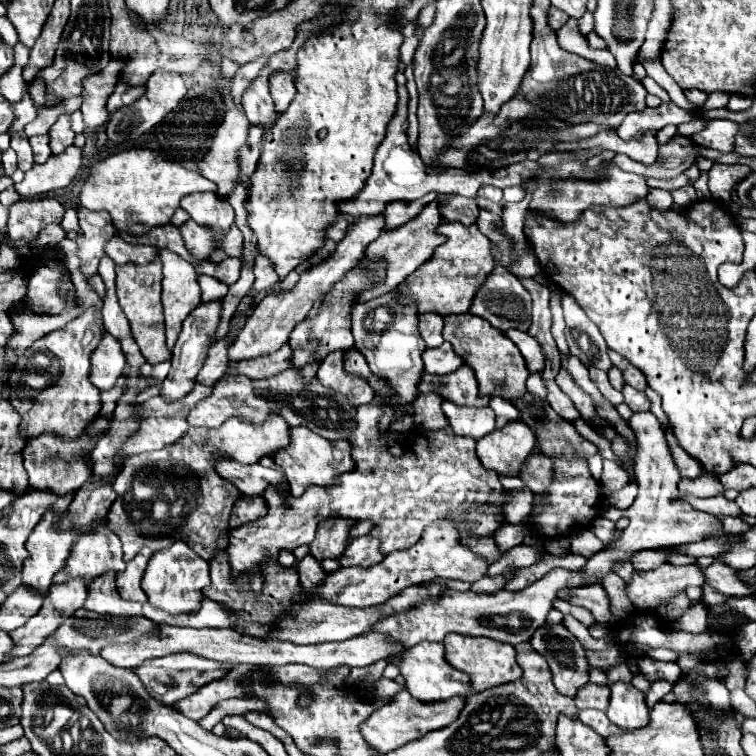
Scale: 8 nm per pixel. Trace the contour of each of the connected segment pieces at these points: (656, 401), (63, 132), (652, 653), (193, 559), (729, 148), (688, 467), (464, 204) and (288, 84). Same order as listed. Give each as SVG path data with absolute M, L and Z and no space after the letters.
M646 388L646 396L650 398L650 402L652 402L652 408L650 408L650 412L654 412L654 416L662 422L662 426L666 428L668 426L668 418L666 418L666 414L664 414L664 410L662 410L662 398L652 390L652 388Z
M70 114L58 116L58 120L50 128L48 136L50 136L50 150L52 150L52 154L60 154L66 146L70 146L74 142L74 132L70 128Z
M654 648L654 650L648 650L646 654L652 660L664 660L664 662L676 662L676 658L678 658L672 650L666 650L666 648Z
M177 540L166 549L154 552L148 560L148 568L142 578L142 590L146 592L150 604L170 612L194 612L200 606L202 590L210 584L208 562L200 558L193 548L184 541Z
M708 120L706 128L692 136L692 140L702 148L712 148L718 152L734 152L738 134L738 124L730 120Z
M670 426L666 428L666 440L668 440L670 452L672 452L676 464L680 464L678 468L680 468L680 472L682 472L682 478L696 478L696 476L700 476L702 466L700 466L686 450L682 450L682 446L680 446L678 440L674 438L674 432L672 432Z
M450 196L440 204L440 214L446 222L462 222L462 224L474 224L478 218L478 204L474 198L464 196Z
M274 72L274 76L270 76L270 94L274 98L276 112L284 112L296 96L296 92L294 92L294 74Z

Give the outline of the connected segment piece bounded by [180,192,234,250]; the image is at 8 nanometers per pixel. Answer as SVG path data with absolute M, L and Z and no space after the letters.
M194 192L186 196L180 206L192 216L194 222L208 226L212 234L216 236L216 248L220 250L220 240L224 234L228 234L232 222L234 222L234 210L226 200L218 200L214 192Z

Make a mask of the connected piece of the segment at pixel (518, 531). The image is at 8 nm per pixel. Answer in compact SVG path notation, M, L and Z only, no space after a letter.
M504 524L496 536L498 536L498 548L504 552L516 544L522 544L524 528L522 524Z

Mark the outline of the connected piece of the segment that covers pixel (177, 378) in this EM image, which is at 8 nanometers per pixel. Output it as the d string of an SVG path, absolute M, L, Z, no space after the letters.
M222 300L202 302L182 322L182 332L180 332L180 336L176 340L174 350L172 350L172 360L170 360L172 362L172 368L170 368L170 374L162 382L162 396L166 396L168 400L178 400L178 398L186 396L194 388L196 376L202 370L202 364L206 360L206 352L214 344L216 330L218 330L220 318L222 318L220 312L222 312Z

